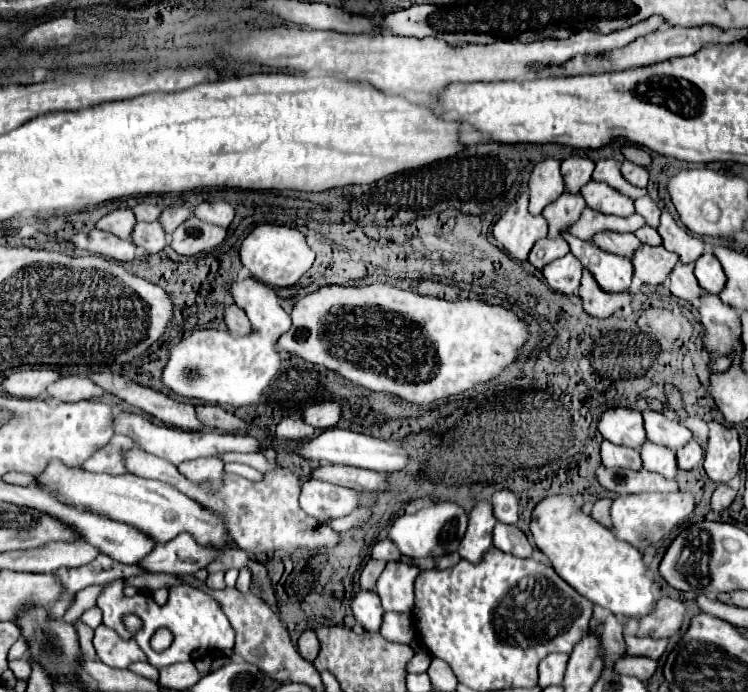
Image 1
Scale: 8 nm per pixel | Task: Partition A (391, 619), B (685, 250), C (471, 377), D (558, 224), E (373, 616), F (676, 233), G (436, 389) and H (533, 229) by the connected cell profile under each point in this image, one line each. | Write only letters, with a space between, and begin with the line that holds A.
A
B F
C G
D
E
H

